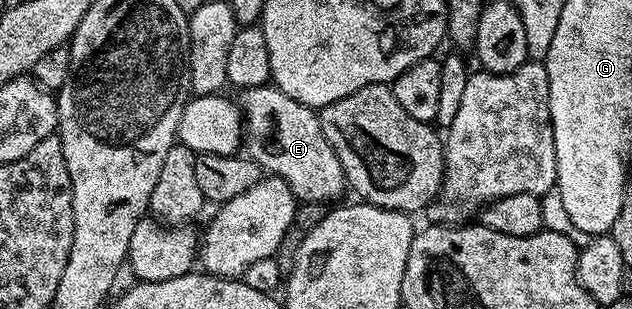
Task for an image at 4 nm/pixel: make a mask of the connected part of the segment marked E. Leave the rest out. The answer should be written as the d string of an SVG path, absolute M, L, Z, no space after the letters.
M274 84L240 90L238 96L238 105L244 120L242 146L247 157L257 162L261 171L281 178L292 189L292 195L304 204L328 204L331 198L338 197L346 190L342 164L334 148L330 148L320 127L319 113L313 107L286 96Z

